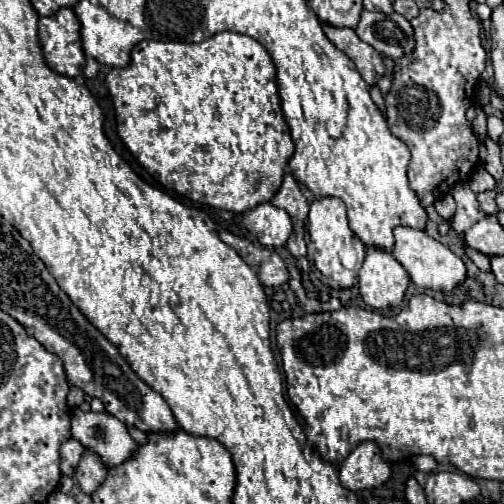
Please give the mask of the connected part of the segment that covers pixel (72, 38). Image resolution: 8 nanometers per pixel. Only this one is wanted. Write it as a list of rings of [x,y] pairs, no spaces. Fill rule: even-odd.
[[[71,8],[39,18],[39,40],[47,66],[63,76],[77,78],[85,68],[81,46],[81,22]]]

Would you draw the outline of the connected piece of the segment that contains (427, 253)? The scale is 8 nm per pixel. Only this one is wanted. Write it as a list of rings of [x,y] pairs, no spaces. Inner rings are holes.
[[[397,226],[393,230],[393,236],[395,236],[395,244],[393,244],[391,254],[409,272],[415,286],[451,292],[457,284],[461,284],[465,280],[467,270],[465,270],[463,260],[457,258],[447,246],[433,240],[425,230],[415,230],[415,228],[409,228],[409,226]]]

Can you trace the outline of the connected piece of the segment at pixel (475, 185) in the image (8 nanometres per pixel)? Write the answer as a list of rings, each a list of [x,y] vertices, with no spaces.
[[[477,168],[477,170],[471,174],[469,186],[471,186],[471,190],[473,190],[475,194],[479,194],[479,192],[495,190],[495,180],[493,180],[493,176],[491,176],[485,168]]]

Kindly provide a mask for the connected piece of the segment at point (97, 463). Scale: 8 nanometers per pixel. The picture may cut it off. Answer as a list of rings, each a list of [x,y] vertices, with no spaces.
[[[85,450],[77,470],[75,470],[75,478],[81,486],[81,490],[85,494],[91,494],[107,476],[107,466],[105,462],[101,460],[101,456],[97,456],[95,452],[89,452]]]

